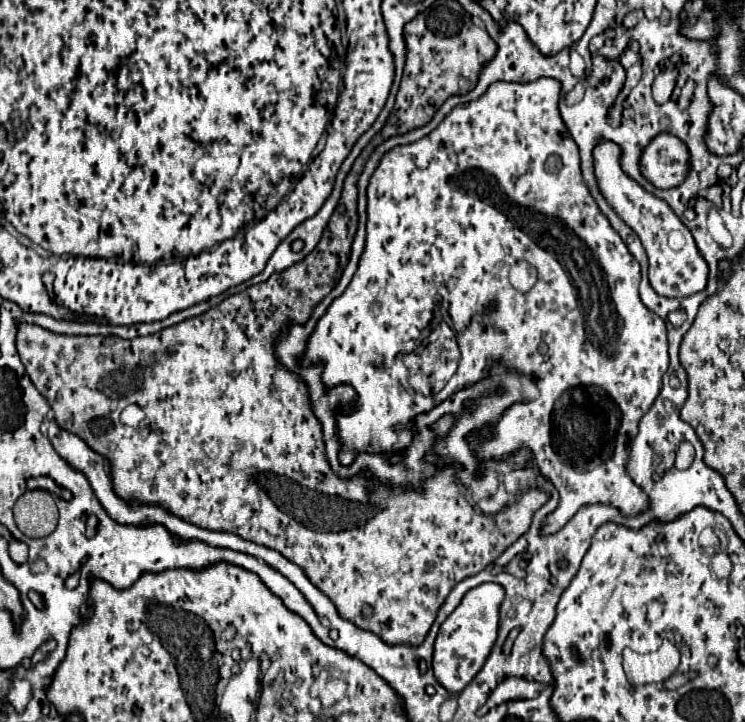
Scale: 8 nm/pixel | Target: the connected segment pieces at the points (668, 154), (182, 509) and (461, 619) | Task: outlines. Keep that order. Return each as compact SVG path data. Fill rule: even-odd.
M673 134L655 136L641 152L641 174L655 188L673 188L689 170L689 150Z
M323 238L315 250L303 260L293 264L291 268L273 274L269 280L249 286L247 290L229 296L227 300L223 300L221 304L209 308L207 312L203 312L201 316L193 316L189 320L183 320L181 324L163 328L161 332L149 334L149 336L139 336L133 340L121 340L117 336L59 336L53 334L41 326L33 326L33 324L21 324L19 332L17 332L17 350L21 356L21 362L25 364L25 370L31 378L31 382L37 386L37 390L47 398L51 410L55 412L55 420L63 430L69 430L81 438L85 438L85 442L89 444L89 448L93 448L99 454L105 454L111 462L111 470L113 470L113 486L115 492L121 498L133 498L139 500L143 504L159 504L163 508L167 508L169 512L173 512L175 516L193 522L201 528L207 530L221 530L221 532L233 532L245 540L263 544L267 548L273 548L277 552L281 552L287 560L295 562L297 566L303 568L303 572L307 574L307 578L325 594L331 598L331 602L337 606L339 616L353 622L355 626L369 630L373 634L377 634L383 642L387 644L421 644L431 628L431 624L435 622L437 610L441 608L441 604L445 602L447 594L451 592L451 588L461 582L467 576L475 576L477 572L481 572L485 566L489 566L497 556L501 556L501 552L505 552L505 548L509 548L509 544L513 544L519 536L523 536L529 530L531 524L531 516L537 508L541 508L547 500L549 494L541 492L541 490L529 490L525 492L521 498L517 498L517 502L513 506L509 506L507 510L497 512L495 516L485 516L485 514L477 514L471 504L467 502L465 494L463 494L463 486L459 486L453 478L455 468L449 466L445 470L441 470L435 478L425 482L425 490L421 492L413 492L413 490L387 490L385 486L377 484L375 492L369 494L369 484L371 480L367 478L351 478L351 480L343 480L339 476L335 476L329 468L329 462L325 458L325 448L323 448L323 438L321 438L321 424L319 420L313 416L311 406L309 406L309 398L307 398L307 388L301 380L297 380L295 374L285 372L273 356L273 342L275 336L285 330L287 322L307 322L313 306L325 298L331 290L333 290L333 282L337 282L337 278L341 276L345 264L347 264L347 254L349 250L341 248L341 250L333 250L331 248L331 240ZM127 404L137 404L143 412L145 412L145 420L139 428L131 428L127 424L119 422L119 414L123 412L123 408ZM363 604L371 604L373 606L373 616L371 618L363 618L361 616L361 608Z
M493 582L479 584L463 596L457 610L441 624L435 640L433 670L439 684L445 686L449 692L461 692L485 664L497 638L499 606L503 598L505 598L505 588L501 588L501 584Z

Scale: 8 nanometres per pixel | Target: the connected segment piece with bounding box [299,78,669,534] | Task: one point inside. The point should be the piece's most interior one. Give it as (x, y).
(445, 215)

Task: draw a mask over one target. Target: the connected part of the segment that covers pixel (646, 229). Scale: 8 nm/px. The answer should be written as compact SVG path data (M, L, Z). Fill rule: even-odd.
M613 142L599 144L593 150L595 176L597 176L597 182L599 182L599 188L605 196L605 200L625 220L625 224L631 226L635 230L635 234L641 238L641 244L649 256L649 282L651 282L653 290L665 298L685 298L695 292L701 292L707 286L709 266L705 264L705 258L701 256L699 248L695 246L691 232L675 216L675 212L669 208L667 202L645 192L635 180L631 180L629 176L625 176L621 172L619 154L621 154L621 150L617 144L613 144ZM669 232L683 232L681 248L675 250L669 246Z

